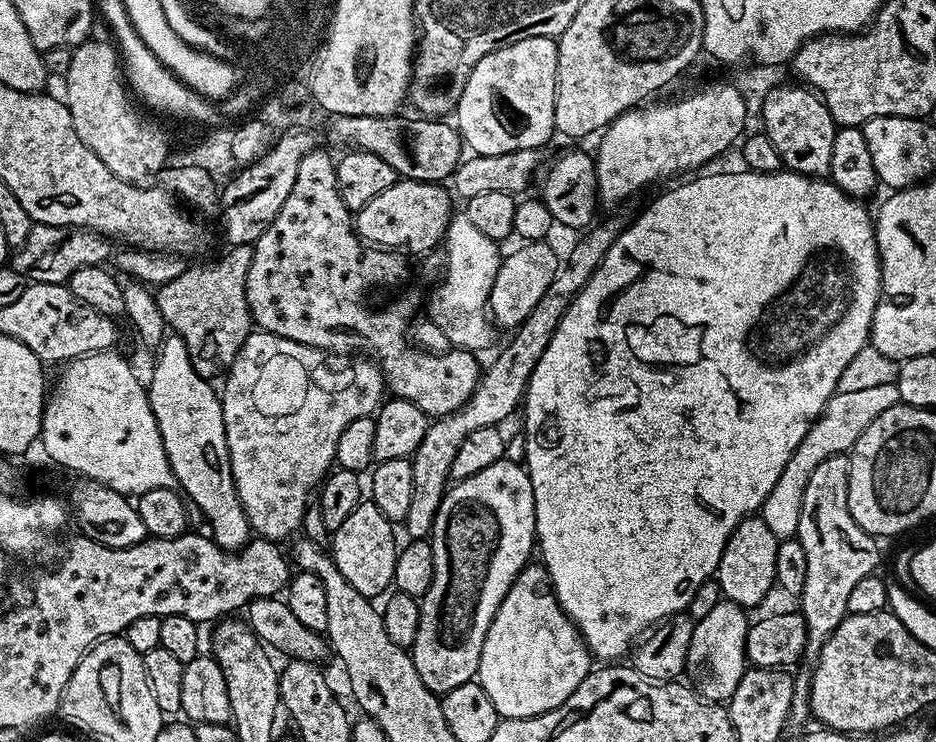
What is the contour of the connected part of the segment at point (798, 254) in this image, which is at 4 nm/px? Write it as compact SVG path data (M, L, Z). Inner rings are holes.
M781 170L779 172L712 172L709 176L700 176L697 180L688 180L669 192L664 192L632 225L625 227L617 236L610 250L602 258L602 262L594 270L594 274L586 282L586 286L568 304L563 318L558 322L546 350L542 350L542 358L538 358L538 366L534 366L534 374L530 374L528 388L524 392L522 413L524 412L524 427L522 433L525 440L525 456L523 463L528 470L528 477L534 486L534 510L536 511L536 538L538 541L538 556L542 561L552 583L552 593L562 606L562 610L574 622L580 631L580 637L587 644L589 652L600 662L616 662L627 657L633 647L632 639L639 632L647 633L649 629L665 621L670 616L683 613L690 606L694 594L698 594L698 586L713 579L716 567L724 553L730 534L742 522L745 516L759 513L760 507L766 502L770 490L774 490L774 482L782 478L782 470L786 470L786 462L790 462L790 454L798 450L798 442L806 438L810 426L822 414L826 402L832 393L837 391L838 380L849 365L850 360L864 345L869 343L872 334L872 319L874 310L880 305L880 255L876 245L876 225L873 213L857 197L843 192L831 179L803 176L797 172Z

